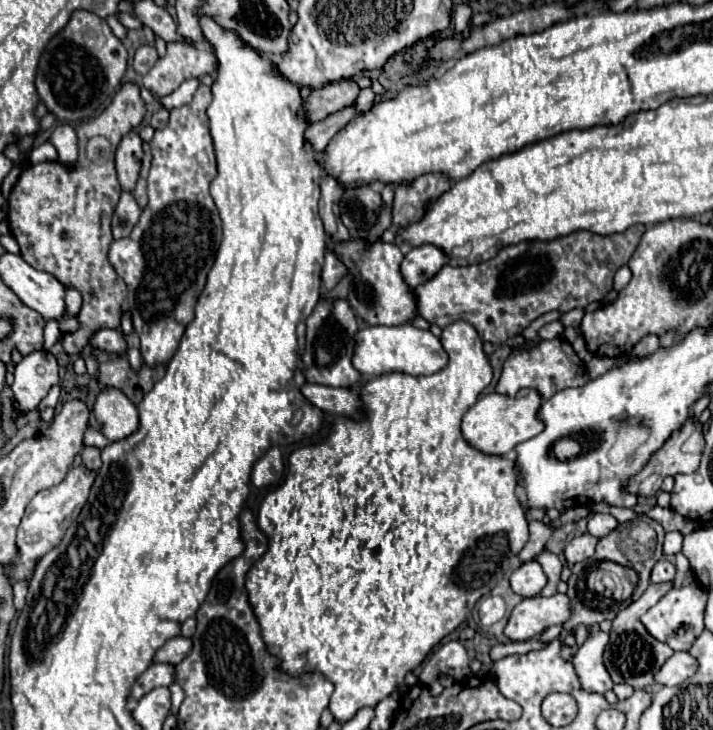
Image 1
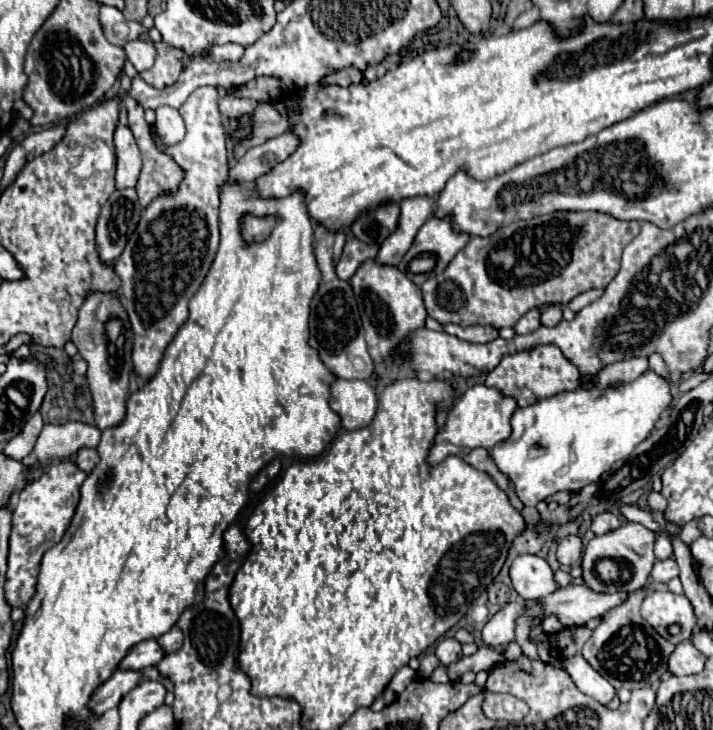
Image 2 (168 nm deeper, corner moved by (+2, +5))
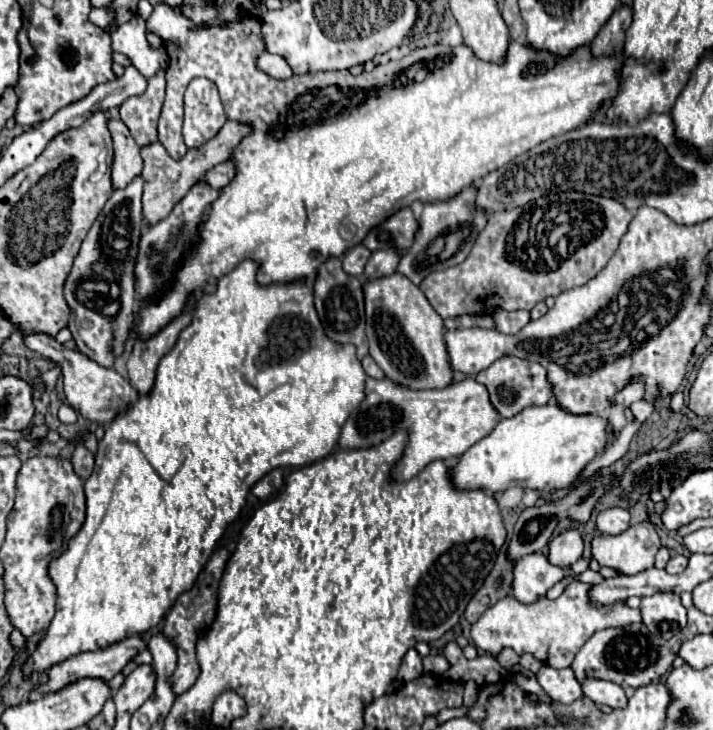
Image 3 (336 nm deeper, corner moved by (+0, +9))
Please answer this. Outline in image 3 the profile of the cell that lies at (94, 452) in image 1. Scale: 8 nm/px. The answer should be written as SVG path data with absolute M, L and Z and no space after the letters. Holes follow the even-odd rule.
M76 446L74 456L72 456L72 464L74 464L76 474L82 480L86 480L92 474L92 470L94 470L94 454L90 450L86 450L84 446Z

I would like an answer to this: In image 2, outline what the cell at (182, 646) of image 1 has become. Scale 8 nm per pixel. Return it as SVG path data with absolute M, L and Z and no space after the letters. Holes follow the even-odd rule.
M144 640L136 644L120 662L120 670L142 670L146 666L154 666L164 658L162 648L156 640Z

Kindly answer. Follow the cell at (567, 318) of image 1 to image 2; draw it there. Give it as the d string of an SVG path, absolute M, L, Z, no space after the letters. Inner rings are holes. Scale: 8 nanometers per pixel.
M548 306L540 316L540 322L544 326L556 326L560 320L562 320L562 308L560 306Z

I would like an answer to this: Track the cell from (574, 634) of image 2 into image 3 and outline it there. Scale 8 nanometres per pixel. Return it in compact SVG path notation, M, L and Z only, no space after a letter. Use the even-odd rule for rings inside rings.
M570 582L560 598L548 600L546 596L542 596L530 604L522 604L514 596L506 596L494 606L490 606L476 624L472 624L472 640L476 648L482 648L490 654L496 654L508 646L514 648L518 654L530 652L548 666L566 668L572 664L578 650L594 632L610 626L626 626L632 622L640 622L640 612L628 608L624 602L592 608L588 602L588 590L590 584Z

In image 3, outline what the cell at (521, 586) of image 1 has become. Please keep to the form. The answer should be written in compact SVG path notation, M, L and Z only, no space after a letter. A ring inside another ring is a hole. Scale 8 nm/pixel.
M540 552L522 556L522 560L514 564L514 582L512 582L514 596L524 604L534 602L536 598L544 596L558 580L570 574L580 574L586 568L588 568L588 560L584 558L580 558L570 568L558 568L550 564L550 560Z

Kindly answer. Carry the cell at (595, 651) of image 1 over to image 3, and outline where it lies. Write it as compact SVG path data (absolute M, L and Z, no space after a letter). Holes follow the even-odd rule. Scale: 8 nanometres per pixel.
M586 678L582 680L582 692L596 704L608 704L612 708L622 708L626 704L626 694L624 690L608 680L594 680L594 678Z

